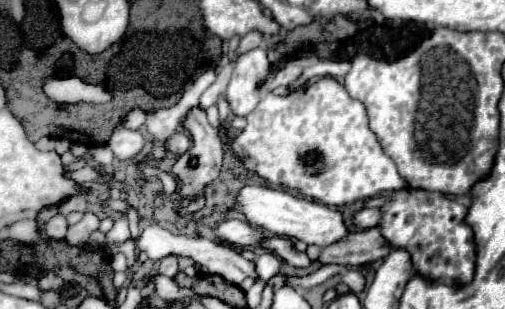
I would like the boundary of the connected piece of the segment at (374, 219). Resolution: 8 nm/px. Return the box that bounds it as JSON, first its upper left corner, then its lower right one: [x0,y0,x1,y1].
[353,208,383,228]

